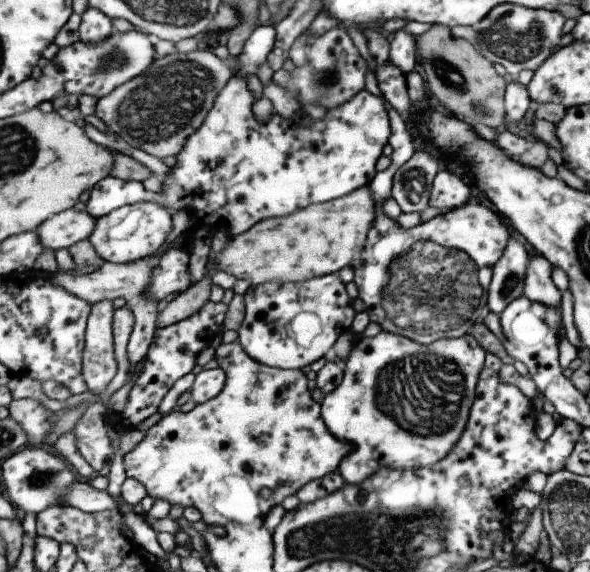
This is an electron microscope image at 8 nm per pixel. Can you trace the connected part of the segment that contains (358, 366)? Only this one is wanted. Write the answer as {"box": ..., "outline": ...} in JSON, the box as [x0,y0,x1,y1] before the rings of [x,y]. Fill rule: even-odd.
{"box":[322,329,486,484],"outline":[[[384,329],[375,337],[356,338],[349,357],[342,362],[345,380],[322,402],[329,430],[348,447],[349,444],[353,446],[351,454],[348,452],[339,468],[345,480],[351,484],[363,484],[385,466],[415,470],[432,467],[445,459],[467,426],[485,356],[486,350],[479,346],[471,333],[456,339],[439,339],[428,345]]]}

